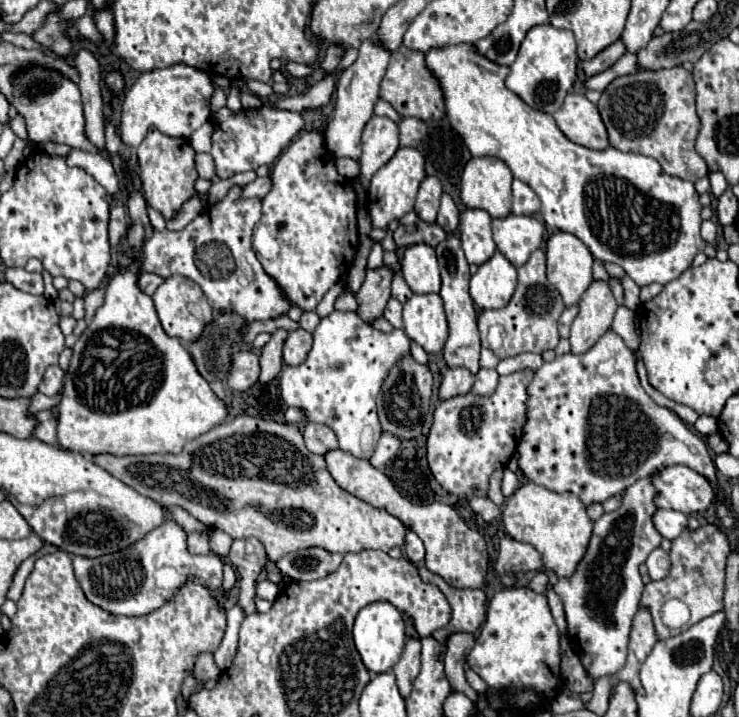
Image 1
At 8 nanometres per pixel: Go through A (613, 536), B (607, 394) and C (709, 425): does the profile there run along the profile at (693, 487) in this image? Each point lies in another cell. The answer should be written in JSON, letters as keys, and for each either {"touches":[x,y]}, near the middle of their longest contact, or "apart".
{"A":{"touches":[657,493]},"B":{"touches":[692,469]},"C":"apart"}

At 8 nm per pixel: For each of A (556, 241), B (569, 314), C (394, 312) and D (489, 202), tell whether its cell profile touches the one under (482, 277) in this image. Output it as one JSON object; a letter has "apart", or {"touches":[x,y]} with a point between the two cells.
{"A":"apart","B":"apart","C":"apart","D":"apart"}

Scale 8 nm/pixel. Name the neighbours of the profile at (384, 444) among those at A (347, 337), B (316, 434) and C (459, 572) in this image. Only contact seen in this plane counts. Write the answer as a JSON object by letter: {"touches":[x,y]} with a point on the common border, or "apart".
{"A":{"touches":[376,445]},"B":"apart","C":{"touches":[374,465]}}

